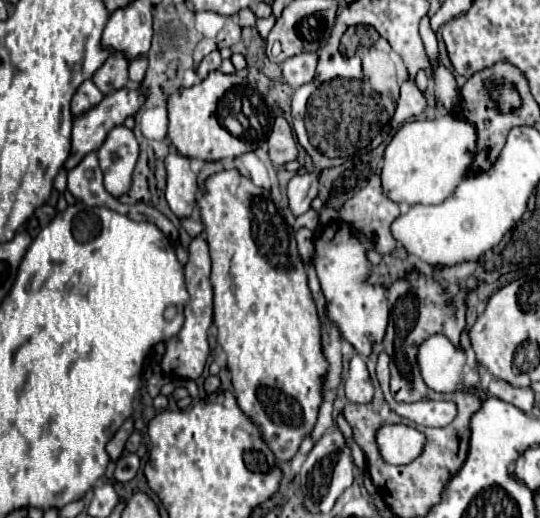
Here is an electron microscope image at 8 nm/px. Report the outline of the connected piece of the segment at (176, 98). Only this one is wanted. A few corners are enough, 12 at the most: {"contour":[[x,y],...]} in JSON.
{"contour":[[236,73],[170,95],[168,137],[184,157],[240,157],[274,113]]}

